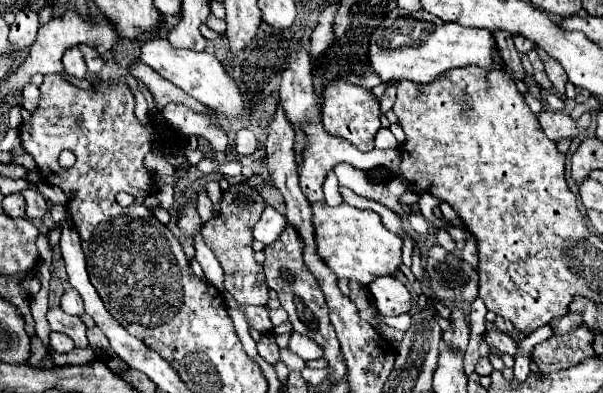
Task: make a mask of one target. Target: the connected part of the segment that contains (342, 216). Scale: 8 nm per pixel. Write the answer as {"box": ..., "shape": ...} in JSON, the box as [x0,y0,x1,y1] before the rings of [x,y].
{"box":[313,204,403,284],"shape":[[[313,204],[313,224],[317,254],[335,272],[337,278],[349,278],[361,284],[369,284],[375,276],[395,274],[401,270],[403,240],[383,226],[377,212],[359,210],[349,204],[341,204],[335,208],[327,204]]]}

